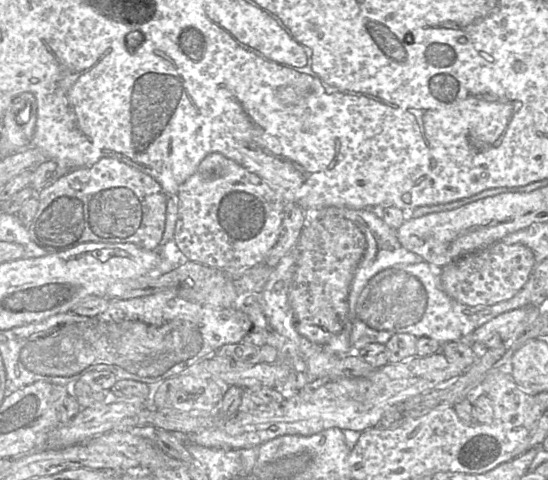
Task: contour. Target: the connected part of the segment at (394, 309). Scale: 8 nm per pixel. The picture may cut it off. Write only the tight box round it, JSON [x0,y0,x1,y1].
[350,261,529,350]

